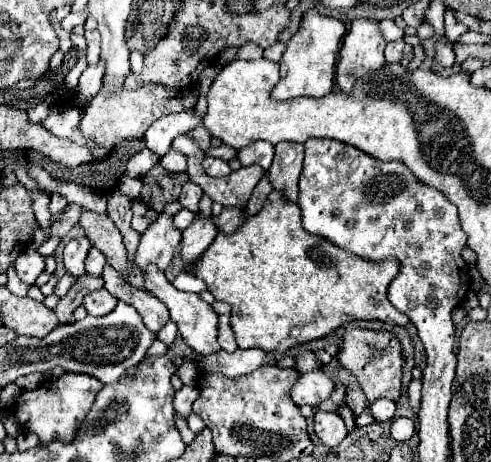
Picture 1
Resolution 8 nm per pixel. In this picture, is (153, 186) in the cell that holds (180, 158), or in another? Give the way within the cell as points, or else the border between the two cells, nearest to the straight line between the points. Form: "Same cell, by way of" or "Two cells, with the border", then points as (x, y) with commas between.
Two cells, with the border (160, 162), (160, 165), (162, 165), (164, 169), (170, 171), (170, 173), (186, 172)

